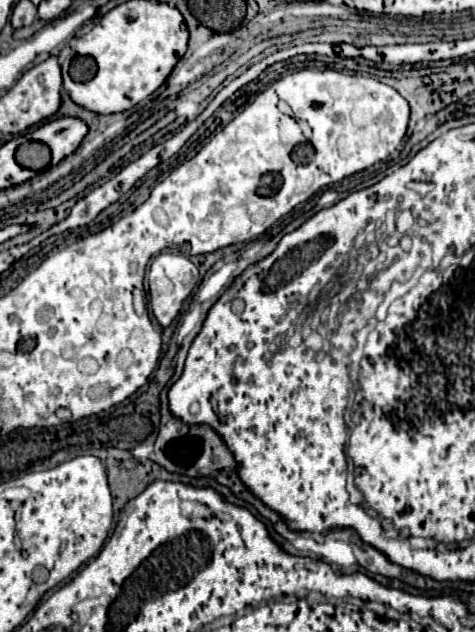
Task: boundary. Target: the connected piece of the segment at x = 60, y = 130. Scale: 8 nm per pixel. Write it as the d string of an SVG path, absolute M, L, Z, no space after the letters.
M58 118L36 128L36 140L52 148L52 164L58 164L62 158L70 156L82 138L86 136L88 126L78 118Z

